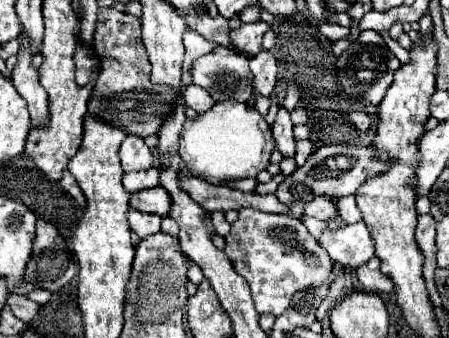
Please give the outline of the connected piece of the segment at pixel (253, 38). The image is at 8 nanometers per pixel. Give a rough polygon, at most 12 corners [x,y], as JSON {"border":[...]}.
{"border":[[265,21],[231,31],[237,51],[257,55],[269,25]]}

